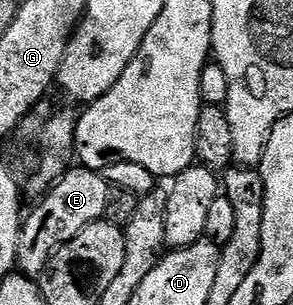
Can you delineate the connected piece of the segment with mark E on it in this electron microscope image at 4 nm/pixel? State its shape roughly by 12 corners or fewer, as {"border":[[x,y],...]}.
{"border":[[74,165],[24,215],[20,273],[40,279],[49,257],[104,219],[104,173]]}

